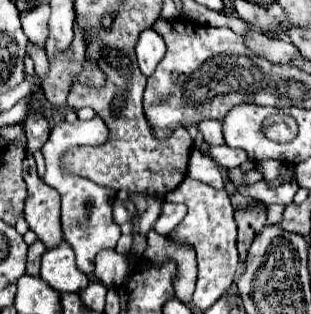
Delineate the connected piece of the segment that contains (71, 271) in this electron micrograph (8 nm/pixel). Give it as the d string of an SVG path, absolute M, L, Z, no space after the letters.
M62 241L58 247L46 249L46 253L42 255L40 277L60 293L78 293L90 281L82 271L78 271L74 263L74 251L66 241Z

